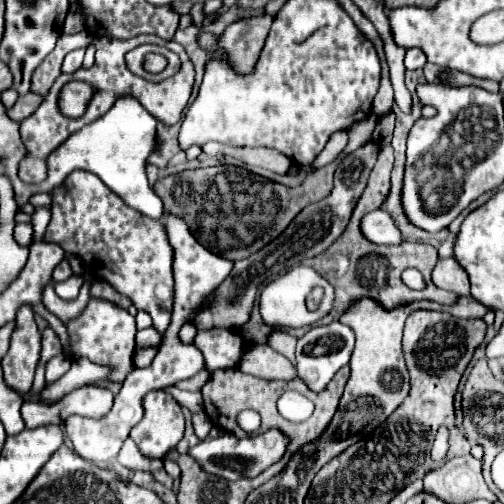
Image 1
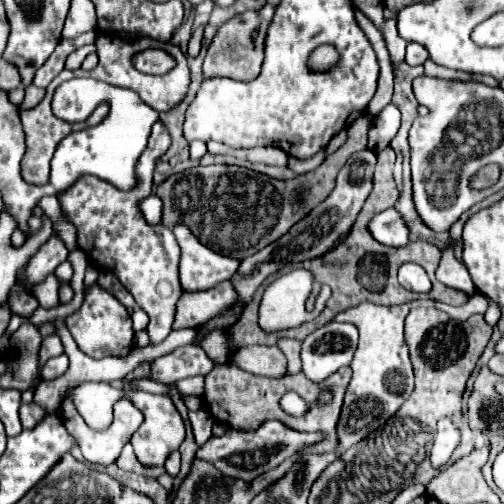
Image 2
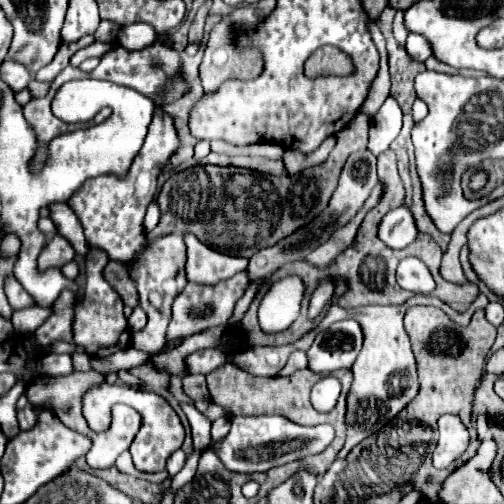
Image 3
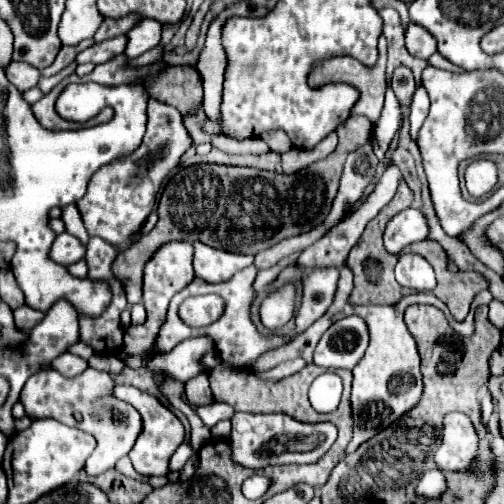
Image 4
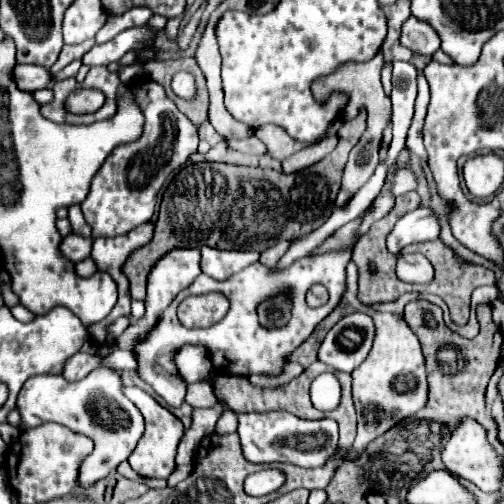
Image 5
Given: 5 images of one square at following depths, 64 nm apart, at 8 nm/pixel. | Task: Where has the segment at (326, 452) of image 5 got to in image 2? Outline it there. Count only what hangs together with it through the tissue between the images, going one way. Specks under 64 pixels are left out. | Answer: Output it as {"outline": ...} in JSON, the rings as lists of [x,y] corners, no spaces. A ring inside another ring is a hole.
{"outline":[[[268,420],[264,424],[258,426],[258,430],[254,432],[244,432],[238,428],[230,428],[224,436],[216,438],[212,436],[200,450],[198,456],[210,460],[212,464],[216,464],[216,468],[228,476],[234,478],[242,478],[246,482],[254,480],[256,476],[260,476],[262,472],[268,472],[272,468],[276,468],[278,464],[282,464],[286,458],[294,456],[298,450],[306,448],[306,446],[314,446],[324,438],[322,432],[296,432],[288,426],[284,426],[278,420]]]}

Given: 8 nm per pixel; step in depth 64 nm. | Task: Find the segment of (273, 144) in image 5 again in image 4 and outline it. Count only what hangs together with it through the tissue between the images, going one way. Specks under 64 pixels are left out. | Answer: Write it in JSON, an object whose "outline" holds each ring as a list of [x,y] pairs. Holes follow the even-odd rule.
{"outline":[[[272,130],[272,132],[264,132],[264,136],[260,136],[266,144],[268,144],[268,148],[272,150],[272,152],[276,152],[276,154],[284,154],[284,152],[288,152],[288,150],[292,150],[294,146],[292,146],[292,142],[288,140],[288,136],[284,134],[284,132],[280,132],[280,130]]]}

